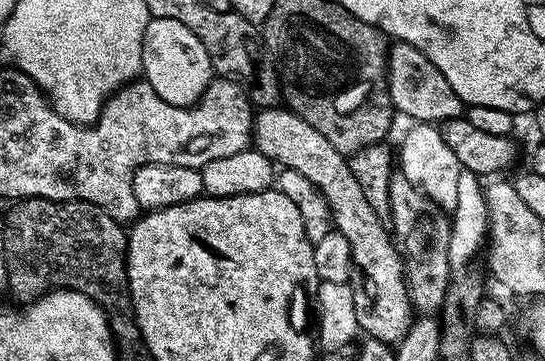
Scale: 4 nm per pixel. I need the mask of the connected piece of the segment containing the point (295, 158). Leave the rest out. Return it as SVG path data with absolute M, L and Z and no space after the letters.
M263 107L254 114L253 145L261 155L265 155L270 161L274 161L276 166L292 169L301 175L305 175L305 179L309 179L309 183L313 183L313 187L317 187L321 191L321 195L325 195L325 199L329 203L334 228L341 235L345 235L345 239L351 245L351 263L357 277L359 273L360 281L359 285L357 284L355 306L359 309L357 311L357 323L360 330L364 334L367 333L366 336L373 341L388 343L402 341L407 330L413 324L413 310L411 297L407 294L407 279L403 272L403 259L388 226L381 219L377 219L373 207L369 207L368 201L365 200L365 191L353 175L350 160L340 151L337 151L336 147L333 147L333 144L329 143L329 140L325 139L325 136L321 135L316 128L305 123L304 119L299 118L287 107Z

